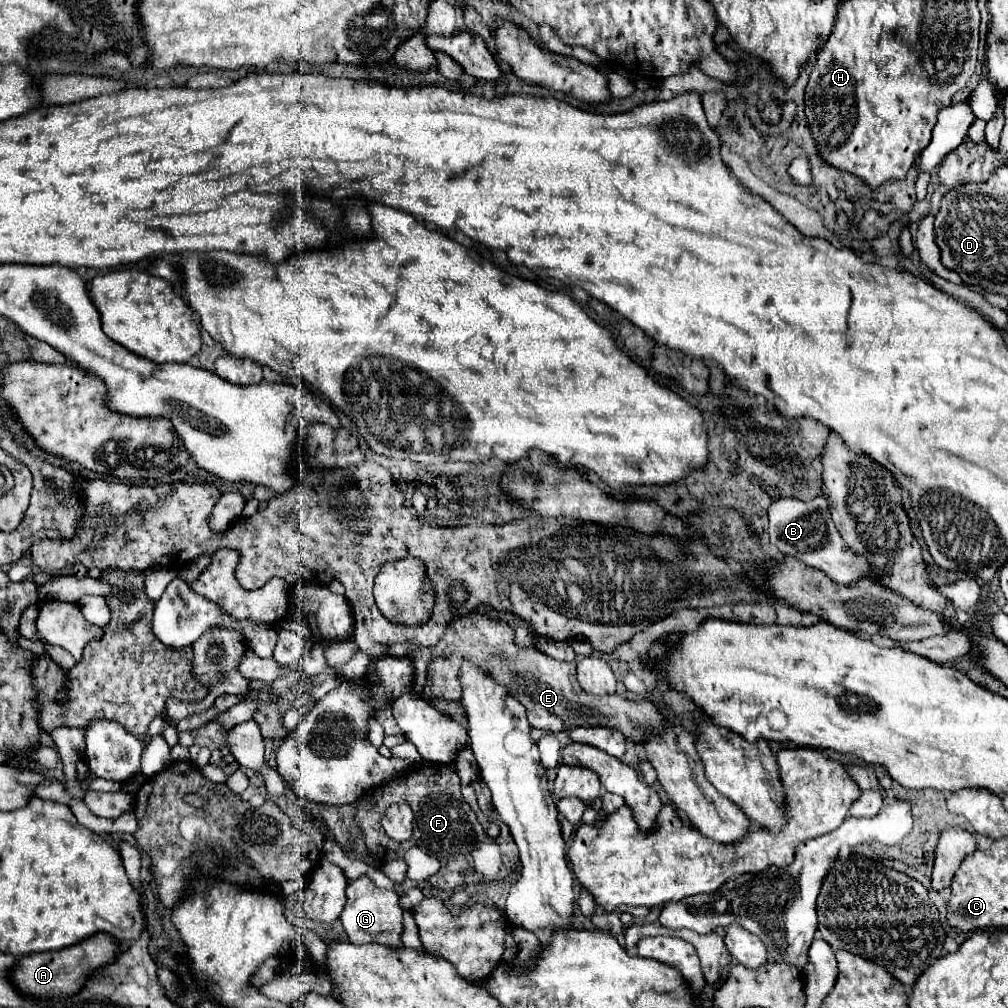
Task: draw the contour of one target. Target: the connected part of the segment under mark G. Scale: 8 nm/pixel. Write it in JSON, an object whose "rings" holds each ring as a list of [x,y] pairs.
{"rings":[[[361,876],[347,886],[347,904],[341,914],[341,922],[345,926],[347,938],[355,944],[381,944],[393,950],[403,948],[403,910],[399,906],[399,896],[395,890],[377,888],[367,876]]]}

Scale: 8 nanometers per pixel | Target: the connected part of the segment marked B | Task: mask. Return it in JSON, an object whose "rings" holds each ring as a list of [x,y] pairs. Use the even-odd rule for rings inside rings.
{"rings":[[[823,494],[815,496],[809,502],[801,502],[797,498],[781,498],[773,502],[769,506],[769,536],[771,544],[777,546],[777,550],[801,560],[809,568],[825,572],[825,576],[829,576],[833,582],[851,584],[871,574],[871,568],[867,568],[867,560],[863,560],[863,556],[855,556],[847,548],[839,532],[835,532],[835,524],[831,520]]]}

